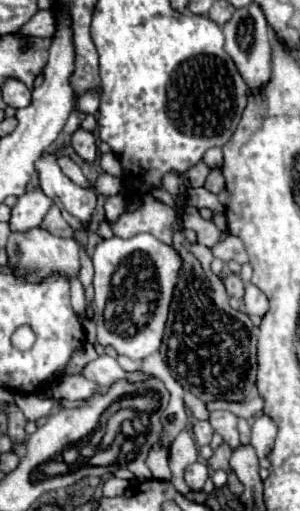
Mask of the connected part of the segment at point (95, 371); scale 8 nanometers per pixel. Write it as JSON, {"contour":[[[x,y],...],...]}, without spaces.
{"contour":[[[100,355],[98,359],[90,361],[84,369],[82,369],[82,375],[90,381],[96,381],[100,385],[112,385],[112,383],[118,383],[120,379],[126,379],[130,383],[140,383],[144,379],[150,379],[152,375],[146,373],[146,371],[126,371],[120,367],[120,363],[110,357],[110,355]]]}

